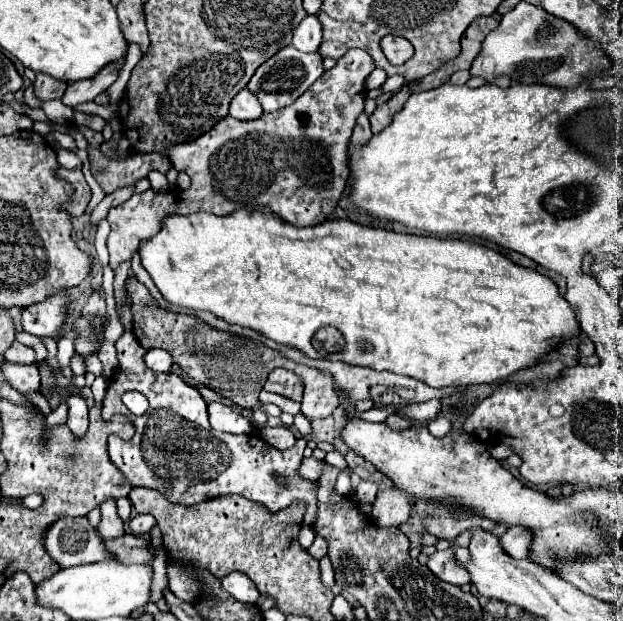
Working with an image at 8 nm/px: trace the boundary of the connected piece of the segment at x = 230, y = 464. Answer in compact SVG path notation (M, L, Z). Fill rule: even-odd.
M125 332L117 340L117 352L119 352L119 370L111 378L111 384L107 388L107 396L103 398L103 410L101 416L103 420L111 420L115 414L123 414L133 420L135 426L135 436L131 440L123 440L119 436L109 436L109 460L117 466L117 470L131 482L131 486L147 486L157 492L161 492L167 500L177 502L177 504L197 504L201 500L211 500L221 494L239 494L249 500L265 504L271 512L277 512L285 506L289 506L295 500L307 502L307 512L303 518L303 526L313 526L313 518L317 516L317 480L307 480L303 478L297 470L303 460L303 450L307 446L305 438L297 438L297 442L287 448L279 450L265 440L261 440L255 434L225 434L211 430L209 420L207 420L207 404L203 396L197 392L197 388L185 384L177 374L173 372L153 372L145 366L141 360L141 344L135 340L133 332ZM127 390L137 390L147 396L149 400L149 410L143 416L133 416L129 410L123 410L121 396Z

